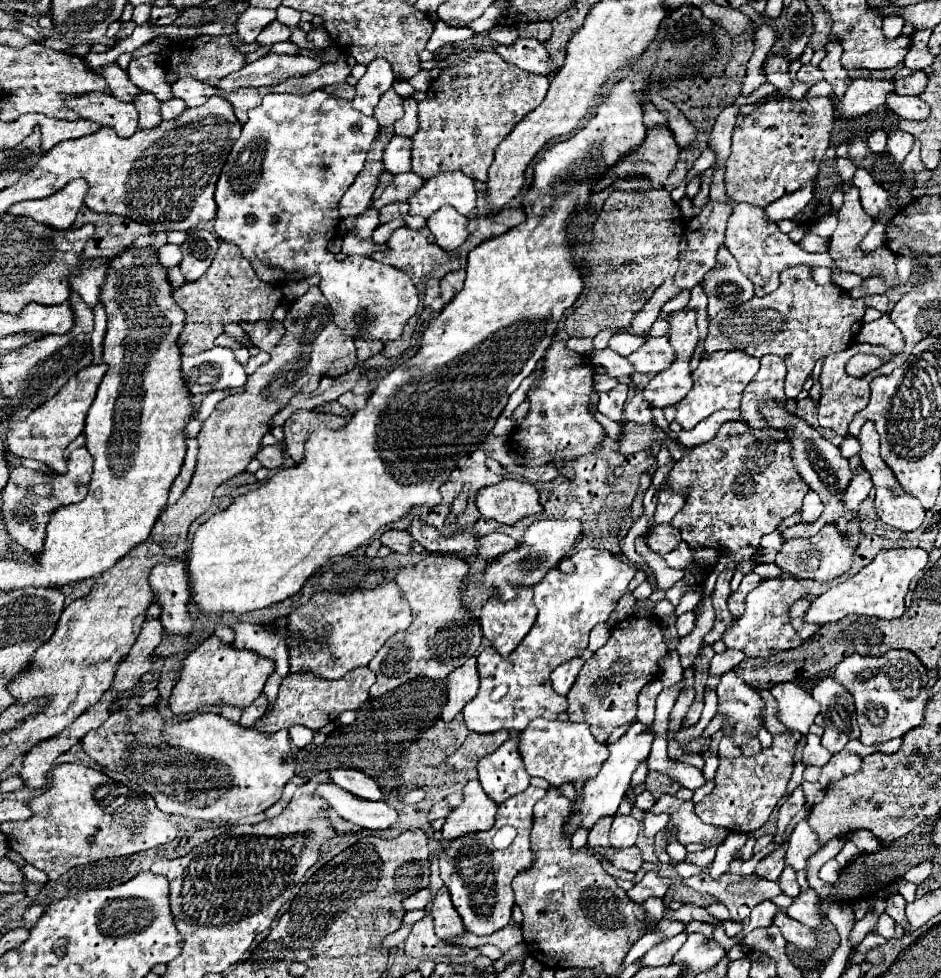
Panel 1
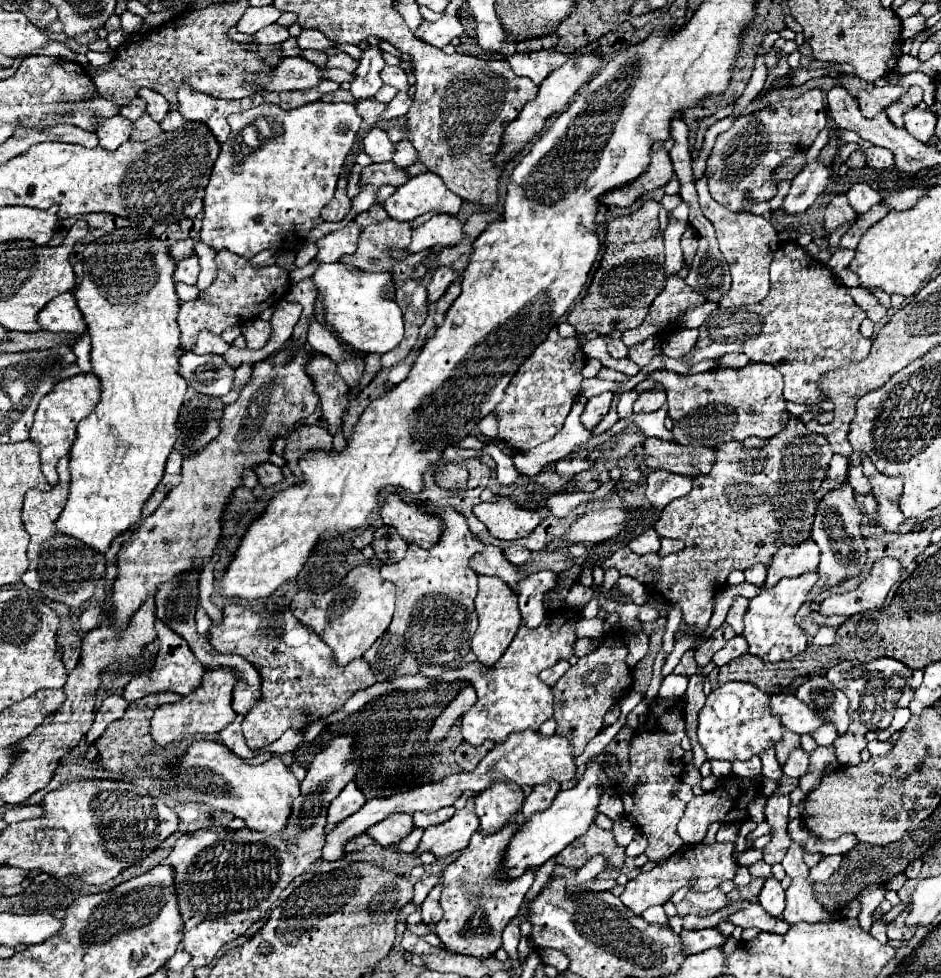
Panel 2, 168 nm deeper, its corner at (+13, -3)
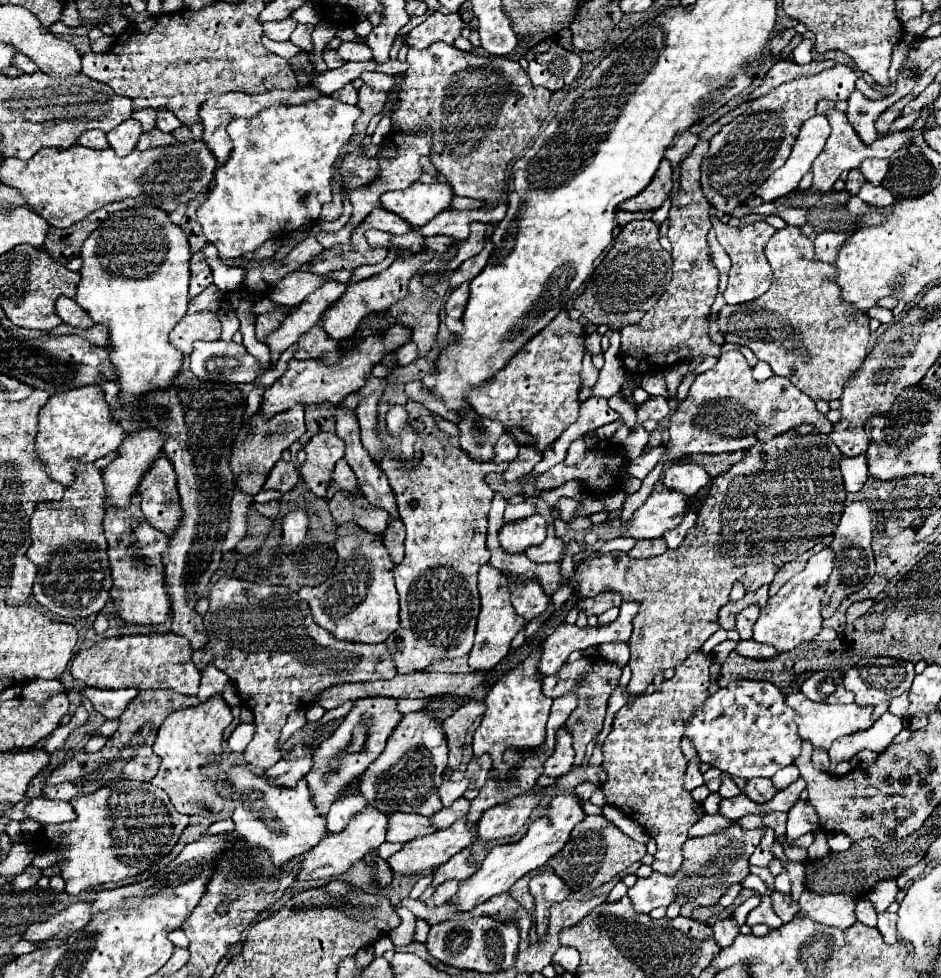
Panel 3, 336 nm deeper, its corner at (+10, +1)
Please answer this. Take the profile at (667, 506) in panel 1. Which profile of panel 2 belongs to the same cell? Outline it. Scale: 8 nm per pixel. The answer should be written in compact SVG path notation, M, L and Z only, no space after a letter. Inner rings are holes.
M653 470L647 476L647 500L655 506L655 510L663 510L671 500L687 496L693 488L693 480L689 476L671 474L665 470Z

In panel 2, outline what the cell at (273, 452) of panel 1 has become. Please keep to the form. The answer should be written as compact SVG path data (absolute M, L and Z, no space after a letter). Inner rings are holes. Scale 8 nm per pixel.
M267 462L267 464L263 464L263 466L257 466L255 472L257 472L257 476L259 476L259 484L261 484L261 486L273 486L273 484L277 484L277 482L283 480L281 468L275 466L275 464L271 464L271 462Z

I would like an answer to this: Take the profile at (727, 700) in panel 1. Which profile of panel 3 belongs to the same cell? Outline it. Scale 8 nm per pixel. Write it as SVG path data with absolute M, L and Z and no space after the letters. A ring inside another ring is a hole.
M736 680L730 682L726 688L720 688L716 694L708 696L702 708L698 708L698 712L692 716L686 736L694 742L694 748L702 762L708 762L710 766L716 766L722 772L746 780L756 776L772 778L780 768L794 762L794 758L800 754L802 742L794 724L794 710L784 704L784 694L774 684L756 680Z

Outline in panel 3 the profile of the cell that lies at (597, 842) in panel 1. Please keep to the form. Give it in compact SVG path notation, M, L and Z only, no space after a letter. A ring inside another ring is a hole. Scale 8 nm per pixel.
M586 816L578 828L570 834L566 848L554 860L550 860L550 868L572 886L576 894L588 894L600 888L604 882L614 878L616 874L624 872L628 866L638 862L646 854L646 846L626 836L620 828L608 822L604 816Z

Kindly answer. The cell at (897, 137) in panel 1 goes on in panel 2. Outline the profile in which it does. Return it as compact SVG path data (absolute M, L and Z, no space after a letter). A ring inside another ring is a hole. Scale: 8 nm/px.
M863 146L863 154L865 154L865 160L867 160L867 166L869 168L875 168L875 170L885 170L889 166L893 166L893 154L891 150L887 148L881 148L881 146Z

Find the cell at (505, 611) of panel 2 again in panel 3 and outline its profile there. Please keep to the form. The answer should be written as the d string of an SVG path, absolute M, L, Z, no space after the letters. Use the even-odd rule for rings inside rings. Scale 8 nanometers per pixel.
M486 564L480 568L478 590L480 590L480 600L482 600L482 610L478 614L476 642L474 642L474 648L470 650L468 664L474 670L490 670L508 654L514 634L524 626L524 618L514 612L514 606L510 602L510 592L508 592L508 580L494 566Z

